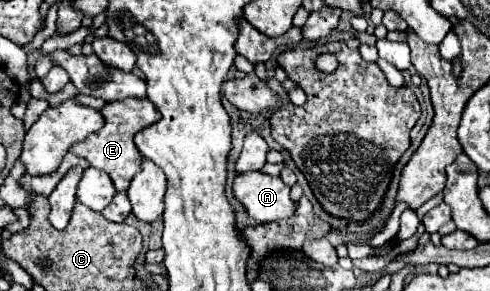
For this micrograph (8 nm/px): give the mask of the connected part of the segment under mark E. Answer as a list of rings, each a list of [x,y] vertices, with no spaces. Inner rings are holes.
[[[129,97],[129,99],[121,99],[121,101],[111,101],[111,103],[105,103],[101,109],[101,115],[105,119],[105,125],[103,129],[99,129],[97,133],[91,133],[85,141],[73,145],[69,151],[75,153],[77,157],[83,157],[89,161],[91,167],[95,169],[101,169],[105,171],[115,189],[117,191],[125,191],[133,179],[135,173],[139,173],[139,161],[141,161],[141,155],[133,143],[133,137],[137,131],[153,125],[157,119],[161,119],[157,107],[149,101],[149,99],[137,99],[137,97]]]

